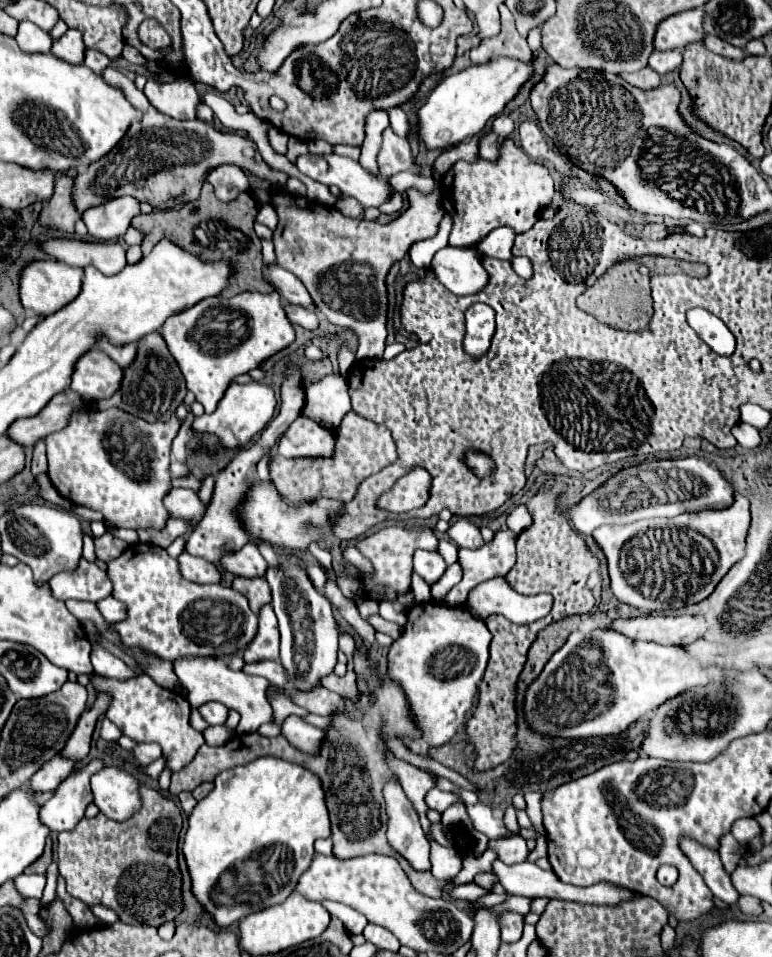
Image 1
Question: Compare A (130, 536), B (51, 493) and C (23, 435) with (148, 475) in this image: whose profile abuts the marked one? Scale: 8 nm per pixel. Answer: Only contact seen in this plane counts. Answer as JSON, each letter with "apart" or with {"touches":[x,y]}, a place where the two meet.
{"A":{"touches":[126,528]},"B":{"touches":[58,490]},"C":{"touches":[67,423]}}

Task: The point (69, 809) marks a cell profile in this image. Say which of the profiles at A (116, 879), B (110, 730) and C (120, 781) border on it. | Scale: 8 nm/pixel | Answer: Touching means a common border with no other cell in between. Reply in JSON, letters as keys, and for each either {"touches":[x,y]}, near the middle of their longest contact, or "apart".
{"A":{"touches":[72,828]},"B":"apart","C":{"touches":[90,784]}}

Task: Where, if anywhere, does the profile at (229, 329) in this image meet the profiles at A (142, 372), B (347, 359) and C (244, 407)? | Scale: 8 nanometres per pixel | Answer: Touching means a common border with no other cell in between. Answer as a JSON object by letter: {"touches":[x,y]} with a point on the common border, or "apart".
{"A":{"touches":[174,360]},"B":"apart","C":{"touches":[218,402]}}

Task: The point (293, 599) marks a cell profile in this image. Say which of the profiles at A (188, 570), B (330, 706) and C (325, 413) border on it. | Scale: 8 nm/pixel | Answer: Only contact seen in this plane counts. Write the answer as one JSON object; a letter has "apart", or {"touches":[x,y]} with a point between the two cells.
{"A":"apart","B":{"touches":[303,690]},"C":"apart"}

